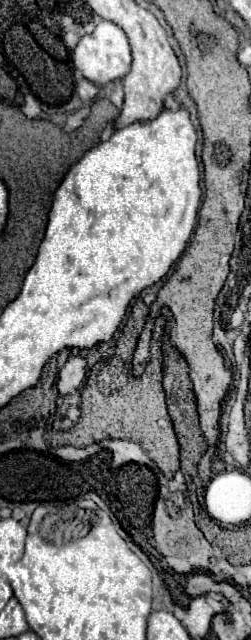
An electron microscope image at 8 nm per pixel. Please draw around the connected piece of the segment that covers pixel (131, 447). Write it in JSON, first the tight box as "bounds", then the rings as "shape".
{"bounds":[102,440,150,468],"shape":[[[102,440],[102,448],[112,448],[112,468],[120,468],[124,464],[150,464],[148,454],[132,440]]]}

